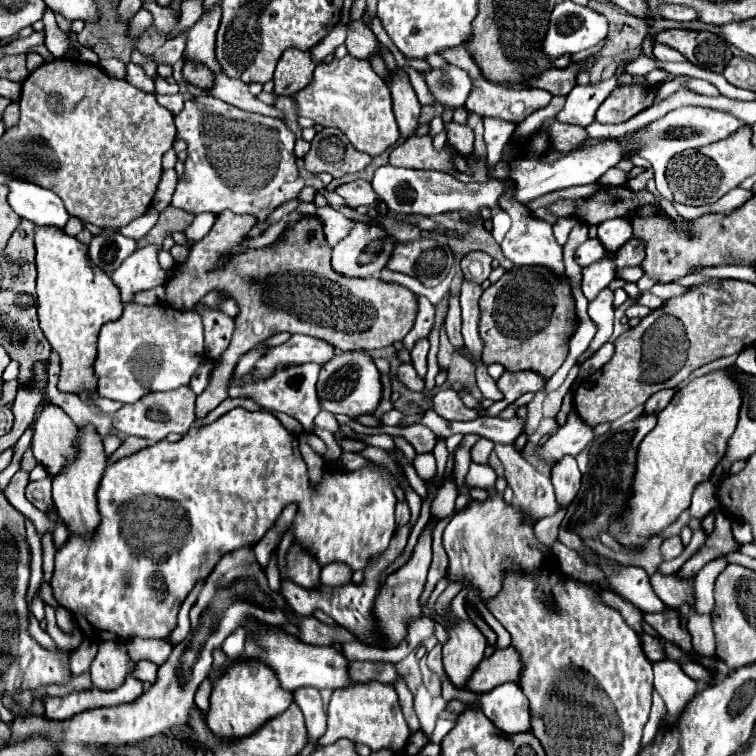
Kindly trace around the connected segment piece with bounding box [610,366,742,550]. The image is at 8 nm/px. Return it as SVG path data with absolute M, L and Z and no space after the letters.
M730 366L730 368L714 370L710 374L690 380L684 388L680 388L674 394L672 402L658 414L658 424L642 440L642 444L638 448L636 474L634 474L634 496L630 498L630 504L626 504L626 512L622 512L622 520L614 520L614 528L610 528L610 536L620 546L630 548L630 550L644 550L652 536L658 536L690 506L694 488L700 482L706 482L712 476L716 464L724 458L726 442L736 428L738 410L742 404L740 386L732 378L734 370L736 370L736 366Z

